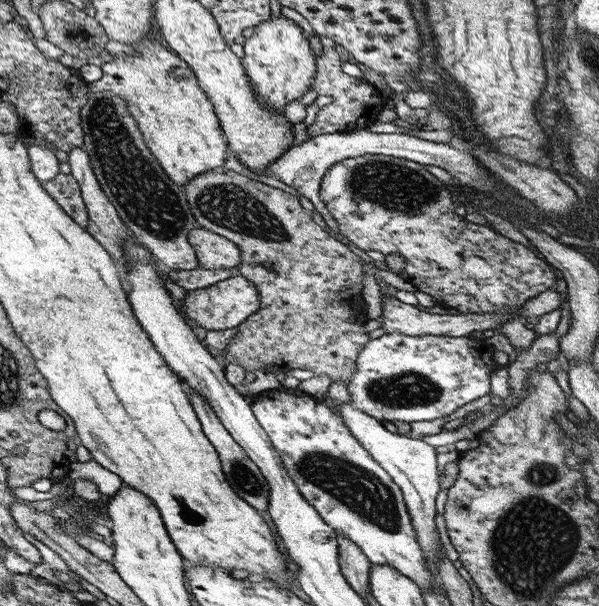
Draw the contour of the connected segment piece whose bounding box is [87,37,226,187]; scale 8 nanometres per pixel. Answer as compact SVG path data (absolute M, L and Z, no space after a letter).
M149 37L133 45L121 45L108 40L104 52L108 57L100 64L102 76L87 84L89 93L107 90L125 99L125 107L135 119L143 142L172 182L183 187L183 184L189 183L199 174L223 165L226 158L226 138L213 112L211 101L199 88L197 79L186 62Z

